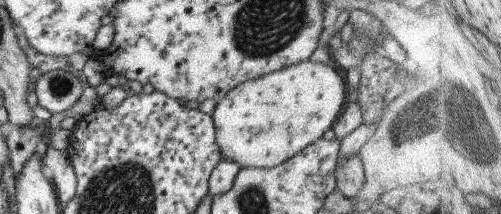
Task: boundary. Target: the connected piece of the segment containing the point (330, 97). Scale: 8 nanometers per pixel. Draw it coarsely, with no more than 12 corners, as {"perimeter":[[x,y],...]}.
{"perimeter":[[305,60],[234,87],[222,159],[274,168],[324,136],[348,82]]}

